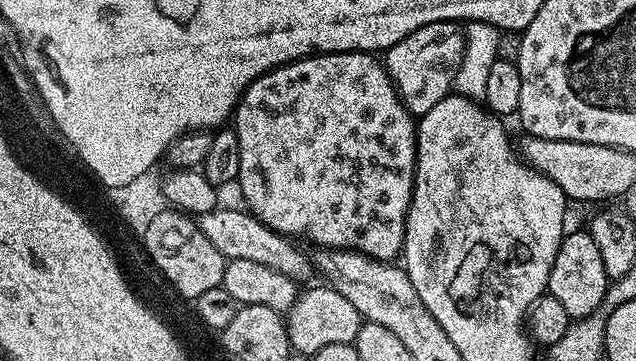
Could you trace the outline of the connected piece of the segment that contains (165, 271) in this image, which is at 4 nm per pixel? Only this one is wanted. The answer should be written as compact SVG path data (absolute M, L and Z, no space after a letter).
M166 207L147 227L143 246L154 267L177 290L178 296L195 299L203 295L203 291L220 286L227 258L216 249L190 214Z

